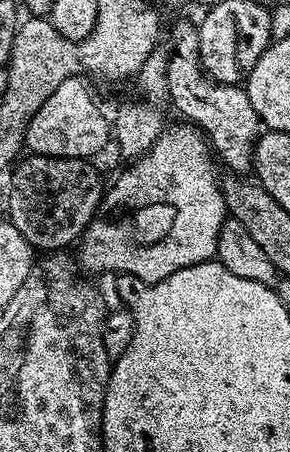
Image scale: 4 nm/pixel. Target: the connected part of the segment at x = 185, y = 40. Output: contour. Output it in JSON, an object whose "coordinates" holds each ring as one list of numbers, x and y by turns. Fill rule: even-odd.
{"coordinates":[[194,22,183,23,175,31,175,44,169,47,167,60,167,97,170,106,180,111,186,122,197,125,199,130,207,136,211,150,221,160,222,166,228,167,228,172,250,172,255,161,255,145,259,142,261,124,257,117,257,109,253,109,253,101,249,101,246,90,233,83,216,83,203,69,203,62,199,59,199,28]]}

